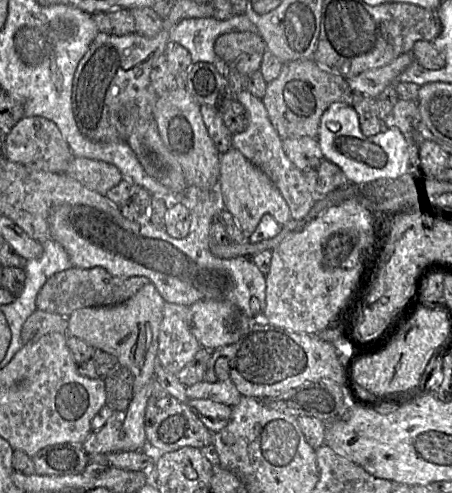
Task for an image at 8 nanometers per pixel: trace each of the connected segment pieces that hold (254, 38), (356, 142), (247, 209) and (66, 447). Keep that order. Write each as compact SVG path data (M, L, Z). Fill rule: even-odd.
M249 31L222 34L214 44L216 55L233 65L242 54L264 54L266 49L266 43L261 35Z
M333 103L322 115L317 136L320 149L324 159L336 164L345 174L347 180L355 185L378 184L389 179L400 180L410 175L410 159L407 142L395 127L384 128L374 136L365 136L360 129L357 112L351 105L344 103ZM328 123L337 123L340 127L338 131L332 132L328 128Z
M235 148L220 155L219 188L224 209L233 215L245 239L255 231L265 214L272 215L280 225L292 219L288 204L274 183Z
M61 443L45 447L31 457L36 475L81 474L90 463L81 444Z

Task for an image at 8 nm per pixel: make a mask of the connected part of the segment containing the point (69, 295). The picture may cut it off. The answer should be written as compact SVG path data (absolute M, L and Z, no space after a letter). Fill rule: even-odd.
M71 267L47 279L37 294L36 306L38 310L69 316L81 308L111 306L125 302L149 283L149 279L144 276L119 278L102 267Z

